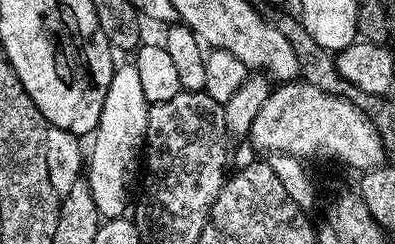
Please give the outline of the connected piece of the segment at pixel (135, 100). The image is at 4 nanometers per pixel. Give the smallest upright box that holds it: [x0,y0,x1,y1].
[84,65,150,220]

